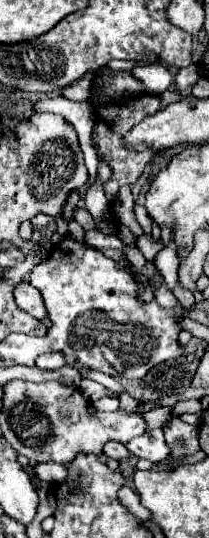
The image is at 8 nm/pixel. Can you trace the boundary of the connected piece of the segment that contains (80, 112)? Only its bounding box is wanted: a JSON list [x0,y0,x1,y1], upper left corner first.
[35,97,97,183]

